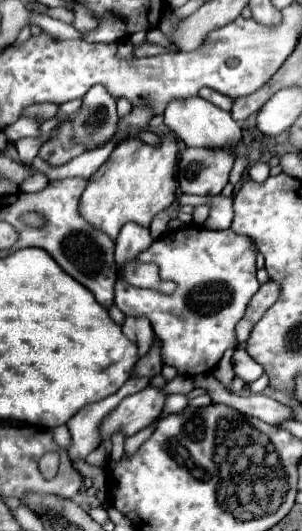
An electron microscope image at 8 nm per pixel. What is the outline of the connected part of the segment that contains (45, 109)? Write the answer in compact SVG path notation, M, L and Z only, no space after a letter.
M36 104L34 106L34 112L26 112L26 116L36 116L36 118L42 118L42 120L48 120L52 116L56 116L60 106L56 104Z

